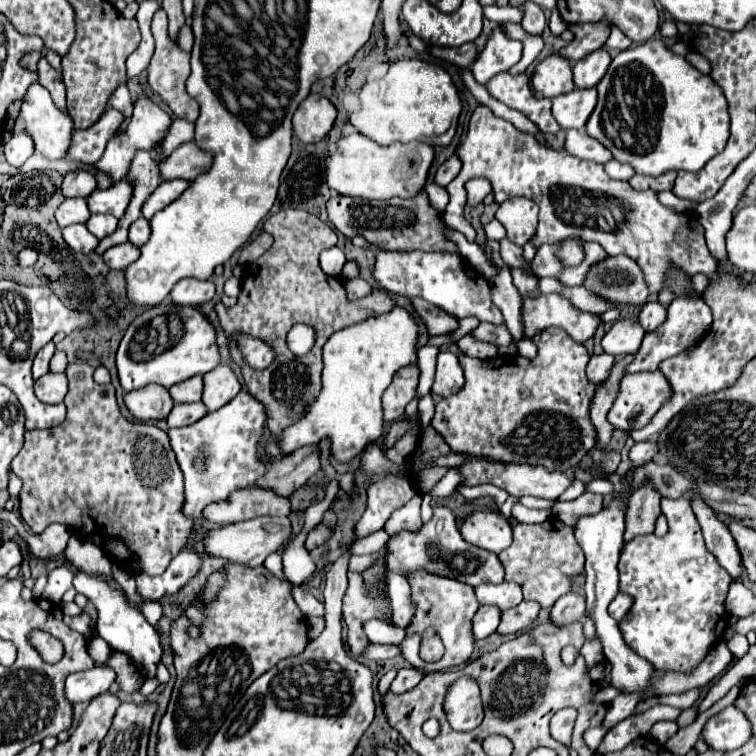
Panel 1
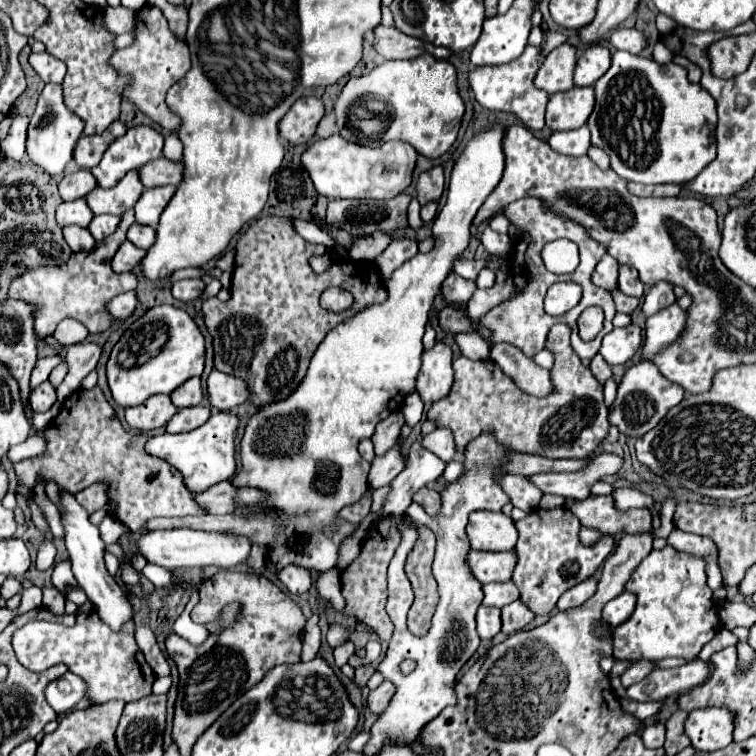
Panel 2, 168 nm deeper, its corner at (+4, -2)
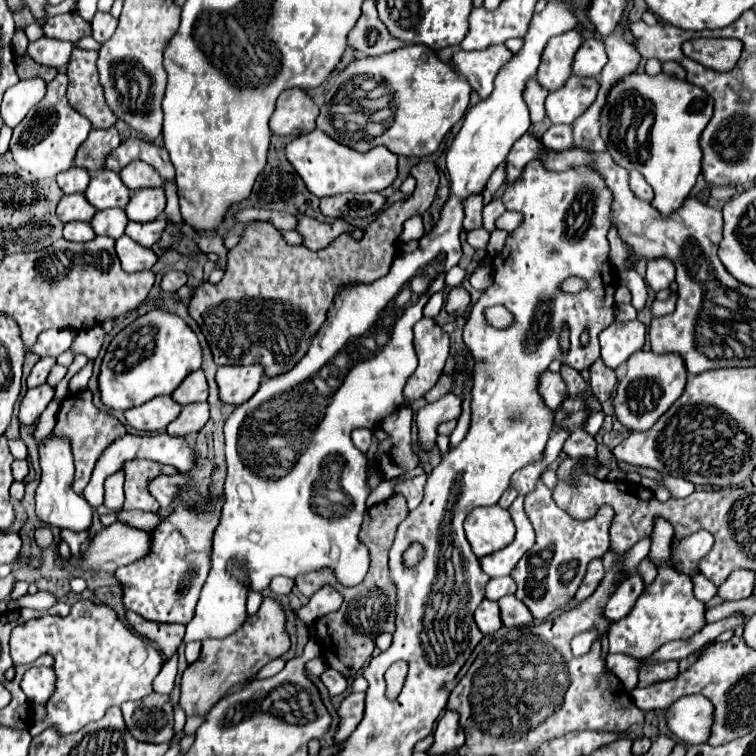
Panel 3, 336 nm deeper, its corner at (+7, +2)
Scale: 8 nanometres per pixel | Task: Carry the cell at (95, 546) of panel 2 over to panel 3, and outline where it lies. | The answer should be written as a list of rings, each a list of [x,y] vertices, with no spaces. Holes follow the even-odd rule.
[[[50,433],[40,441],[38,445],[38,455],[40,455],[40,469],[42,469],[42,481],[36,489],[36,515],[40,521],[54,525],[54,527],[68,527],[74,531],[86,531],[92,523],[92,507],[84,497],[76,495],[72,489],[72,479],[74,479],[74,463],[72,463],[72,447],[68,437],[60,437]]]

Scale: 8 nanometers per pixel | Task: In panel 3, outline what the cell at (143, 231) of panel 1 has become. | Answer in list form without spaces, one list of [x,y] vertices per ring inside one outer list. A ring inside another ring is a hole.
[[[158,217],[150,223],[128,223],[126,227],[126,235],[132,237],[136,243],[144,245],[144,247],[152,247],[154,243],[160,241],[164,229],[166,229],[166,219]]]

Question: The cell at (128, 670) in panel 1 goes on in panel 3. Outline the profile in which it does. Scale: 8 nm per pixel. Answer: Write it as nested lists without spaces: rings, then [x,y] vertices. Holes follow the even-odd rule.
[[[84,599],[72,607],[68,617],[44,615],[18,625],[10,635],[10,655],[12,659],[26,659],[26,653],[50,653],[54,657],[54,671],[58,683],[54,695],[46,703],[46,717],[42,721],[36,721],[29,728],[32,737],[40,735],[48,727],[54,727],[60,735],[76,733],[84,725],[102,719],[108,707],[122,705],[124,701],[134,701],[150,695],[152,681],[162,667],[162,655],[142,637],[138,637],[128,627],[124,627],[124,623],[116,617],[116,613],[110,607],[94,605],[92,601],[84,601]]]

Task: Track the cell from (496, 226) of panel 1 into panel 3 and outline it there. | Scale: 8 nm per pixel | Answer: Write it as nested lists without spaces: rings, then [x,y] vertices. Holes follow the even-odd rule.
[[[506,211],[504,215],[500,215],[498,219],[496,219],[496,229],[504,229],[504,231],[508,231],[508,233],[512,233],[514,229],[518,229],[520,225],[522,225],[522,215],[520,213],[516,213],[516,211]]]

